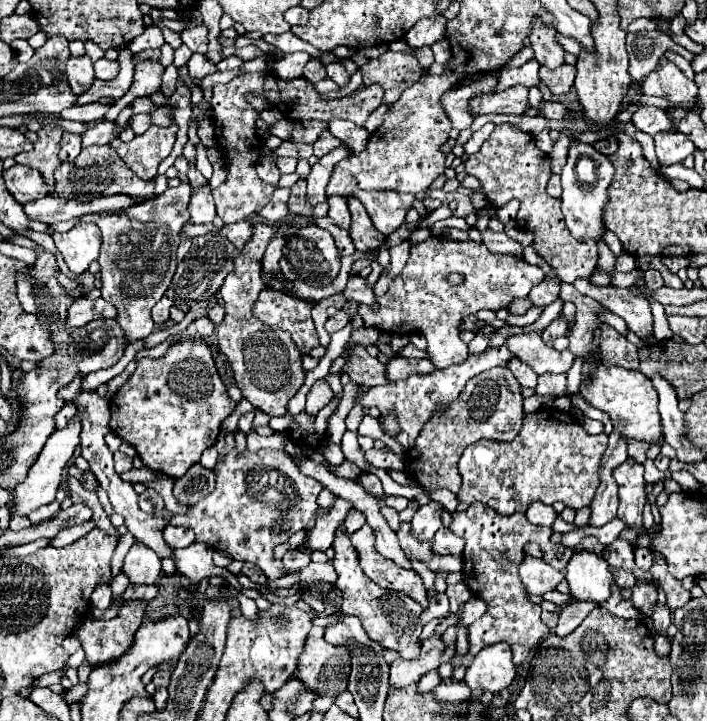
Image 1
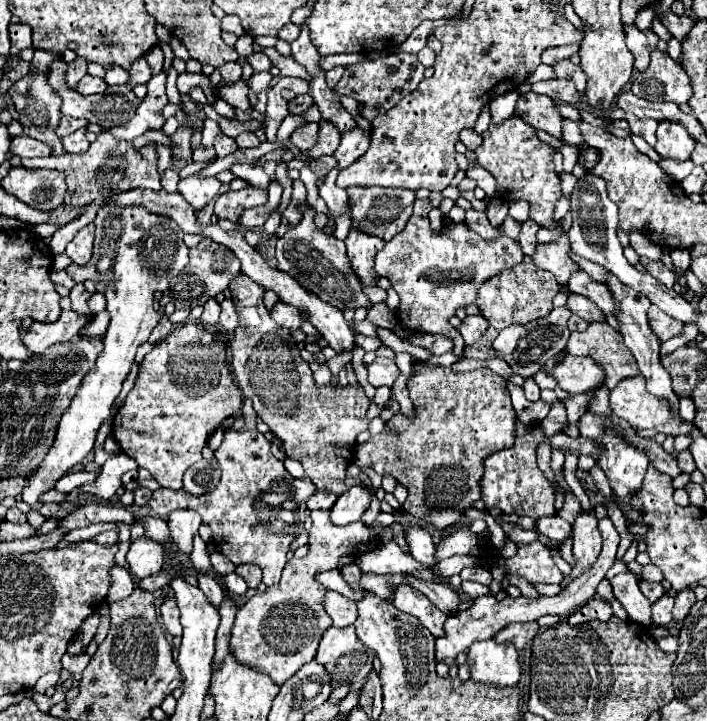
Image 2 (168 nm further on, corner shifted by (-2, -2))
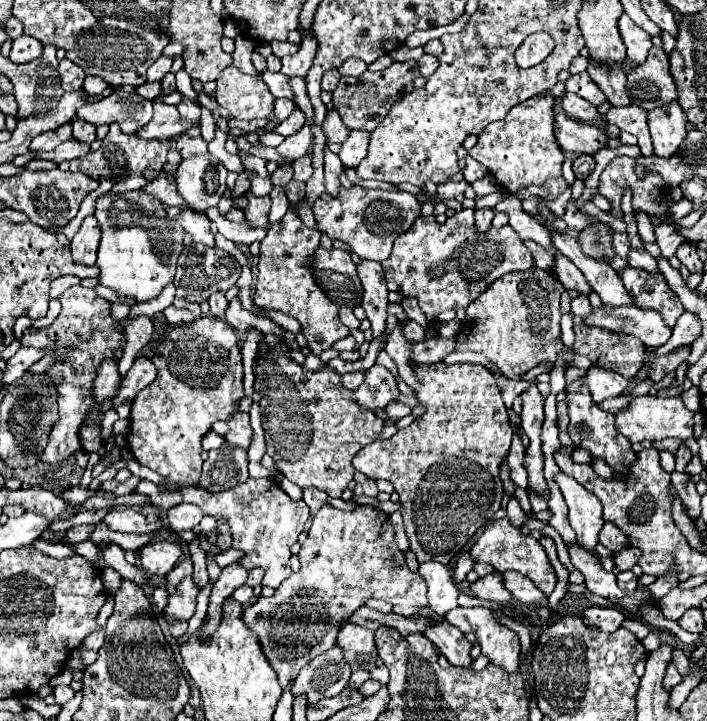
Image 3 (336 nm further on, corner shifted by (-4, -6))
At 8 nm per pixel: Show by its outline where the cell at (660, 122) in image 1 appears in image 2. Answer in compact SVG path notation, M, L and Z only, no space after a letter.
M626 115L626 121L630 123L630 131L634 135L640 135L648 145L654 147L654 133L656 133L656 127L658 123L654 119L638 119L636 115Z

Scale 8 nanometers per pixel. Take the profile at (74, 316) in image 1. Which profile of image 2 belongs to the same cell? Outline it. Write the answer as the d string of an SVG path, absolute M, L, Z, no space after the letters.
M62 311L58 321L54 323L32 323L32 331L24 335L24 347L30 355L40 355L44 349L56 343L66 343L72 337L78 335L78 331L88 323L90 319L84 319L76 315L74 311Z

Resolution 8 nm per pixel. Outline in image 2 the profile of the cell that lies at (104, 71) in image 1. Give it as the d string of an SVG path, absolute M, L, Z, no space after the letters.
M84 75L84 77L80 79L80 83L78 83L78 85L74 85L72 89L74 89L74 91L78 91L80 95L94 95L94 93L102 93L106 87L108 87L108 85L106 85L106 81L104 81L104 79Z

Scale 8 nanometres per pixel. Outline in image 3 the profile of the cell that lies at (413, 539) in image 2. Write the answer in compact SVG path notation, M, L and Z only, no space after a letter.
M438 561L420 563L418 573L428 583L428 605L438 615L444 615L446 611L450 611L458 605L456 597L458 597L460 589L456 587L456 583L450 577L450 571L442 563L438 563Z

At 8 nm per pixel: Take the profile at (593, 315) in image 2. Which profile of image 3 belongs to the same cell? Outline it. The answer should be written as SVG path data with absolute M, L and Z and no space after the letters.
M578 295L572 299L572 313L586 319L586 315L592 315L592 305L584 295Z

